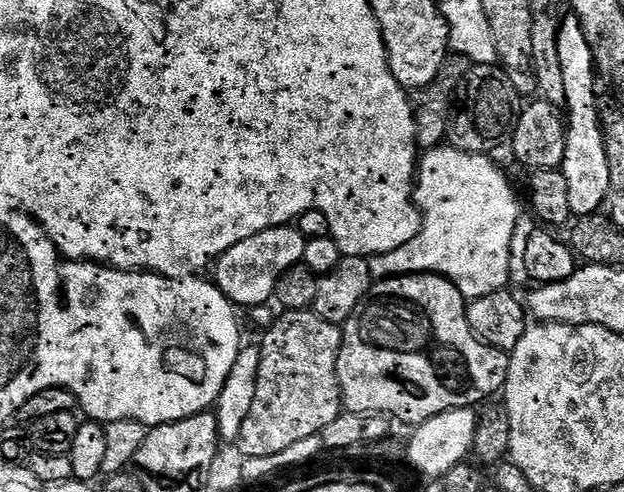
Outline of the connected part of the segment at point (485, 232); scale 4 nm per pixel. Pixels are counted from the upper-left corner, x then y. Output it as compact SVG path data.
M438 146L428 149L420 157L419 171L415 176L415 203L420 208L423 217L421 229L415 238L411 238L411 242L407 242L403 246L399 246L382 256L372 257L371 263L373 265L374 277L388 278L390 276L409 276L413 273L437 273L453 281L457 285L458 290L462 292L466 301L483 298L492 292L500 292L508 285L505 283L509 280L509 247L513 244L513 231L517 228L517 196L513 193L513 188L509 185L508 178L489 159L488 155L464 152L452 146Z

